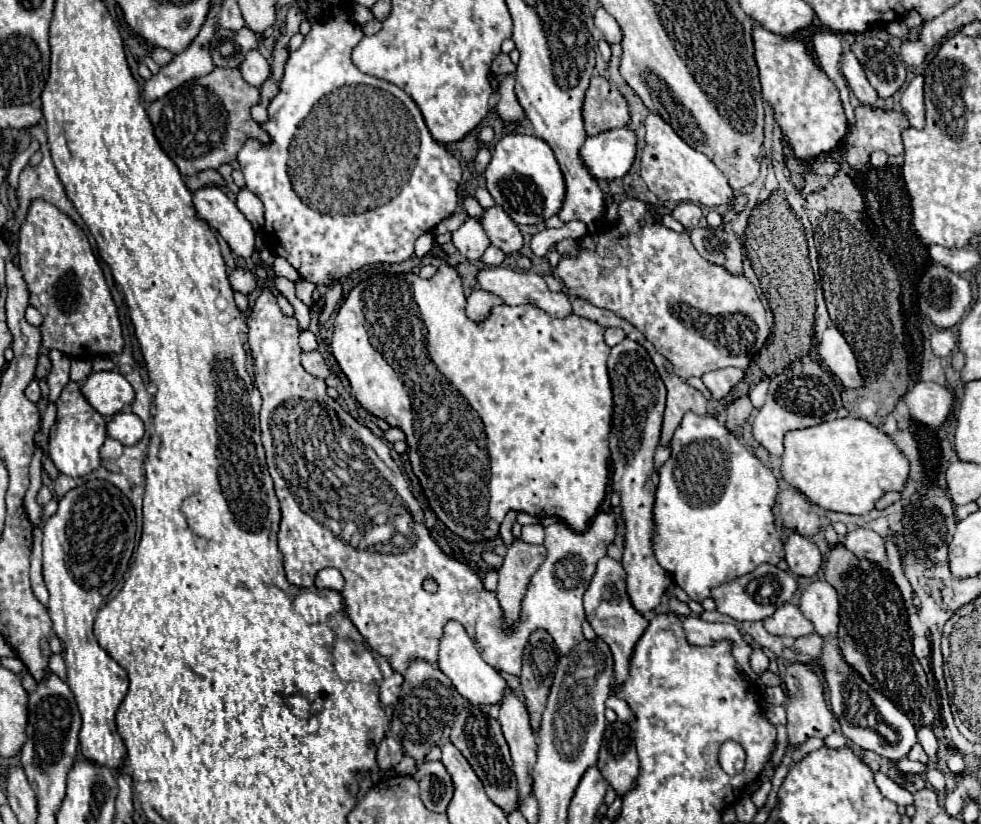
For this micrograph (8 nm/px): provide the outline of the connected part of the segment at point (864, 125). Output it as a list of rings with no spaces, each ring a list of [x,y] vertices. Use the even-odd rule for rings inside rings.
[[[858,106],[856,108],[856,124],[854,130],[846,136],[846,144],[840,150],[840,154],[844,156],[844,160],[852,166],[852,168],[862,168],[870,154],[876,150],[884,150],[888,152],[888,156],[898,156],[904,152],[902,140],[900,140],[900,132],[908,128],[908,120],[902,112],[884,112],[884,110],[874,110],[874,108],[866,108],[866,106]]]

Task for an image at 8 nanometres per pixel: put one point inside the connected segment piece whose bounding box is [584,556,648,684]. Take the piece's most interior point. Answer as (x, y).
(608, 609)

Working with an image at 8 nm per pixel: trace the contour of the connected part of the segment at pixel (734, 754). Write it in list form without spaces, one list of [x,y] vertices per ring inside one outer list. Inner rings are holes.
[[[724,742],[720,748],[720,766],[726,774],[734,774],[736,766],[744,766],[744,750],[736,742]]]

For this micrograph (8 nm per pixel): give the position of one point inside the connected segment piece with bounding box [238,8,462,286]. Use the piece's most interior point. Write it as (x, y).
(351, 176)

